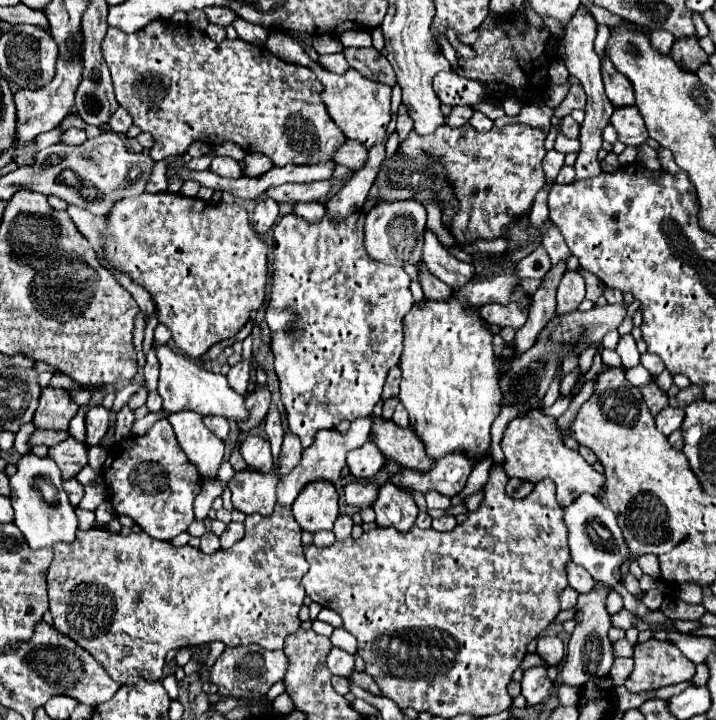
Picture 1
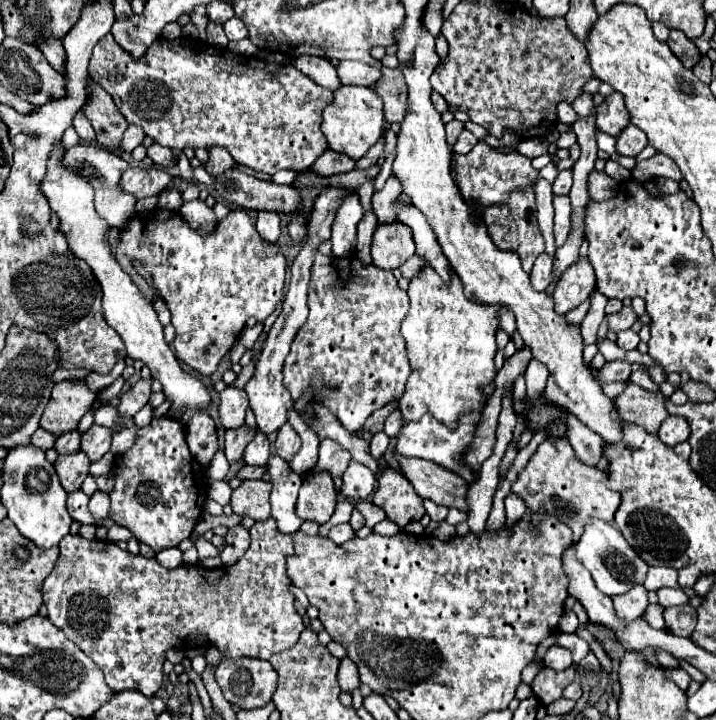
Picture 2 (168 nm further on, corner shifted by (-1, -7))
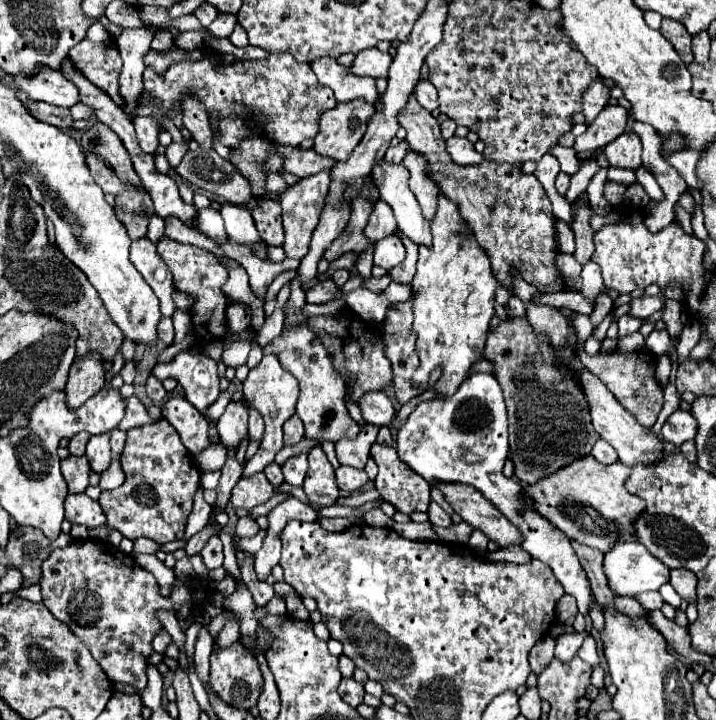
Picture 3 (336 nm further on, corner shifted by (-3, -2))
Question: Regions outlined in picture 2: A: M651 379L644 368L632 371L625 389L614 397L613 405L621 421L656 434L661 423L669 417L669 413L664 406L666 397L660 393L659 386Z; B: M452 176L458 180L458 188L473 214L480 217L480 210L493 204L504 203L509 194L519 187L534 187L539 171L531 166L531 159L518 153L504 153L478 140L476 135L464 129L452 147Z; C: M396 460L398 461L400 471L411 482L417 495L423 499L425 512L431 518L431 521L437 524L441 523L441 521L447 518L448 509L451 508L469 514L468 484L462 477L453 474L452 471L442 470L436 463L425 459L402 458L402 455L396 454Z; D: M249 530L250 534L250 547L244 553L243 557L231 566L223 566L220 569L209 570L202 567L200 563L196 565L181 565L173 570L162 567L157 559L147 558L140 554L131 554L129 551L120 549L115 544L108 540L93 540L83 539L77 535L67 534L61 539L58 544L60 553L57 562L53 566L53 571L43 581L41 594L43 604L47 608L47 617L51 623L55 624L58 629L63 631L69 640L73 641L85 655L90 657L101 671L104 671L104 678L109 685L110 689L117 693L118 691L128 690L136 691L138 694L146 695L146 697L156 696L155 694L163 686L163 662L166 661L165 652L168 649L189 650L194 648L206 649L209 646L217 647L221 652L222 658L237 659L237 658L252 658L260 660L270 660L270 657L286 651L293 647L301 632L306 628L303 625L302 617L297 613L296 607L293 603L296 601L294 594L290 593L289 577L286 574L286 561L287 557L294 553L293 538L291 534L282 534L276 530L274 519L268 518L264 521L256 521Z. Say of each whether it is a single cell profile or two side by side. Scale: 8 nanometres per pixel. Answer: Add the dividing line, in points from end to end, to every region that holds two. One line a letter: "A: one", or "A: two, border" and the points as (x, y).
A: two, border (629, 380), (644, 387), (659, 393)
B: two, border (478, 140), (465, 154), (457, 152), (452, 154)
C: two, border (423, 500), (427, 498), (448, 508)
D: one

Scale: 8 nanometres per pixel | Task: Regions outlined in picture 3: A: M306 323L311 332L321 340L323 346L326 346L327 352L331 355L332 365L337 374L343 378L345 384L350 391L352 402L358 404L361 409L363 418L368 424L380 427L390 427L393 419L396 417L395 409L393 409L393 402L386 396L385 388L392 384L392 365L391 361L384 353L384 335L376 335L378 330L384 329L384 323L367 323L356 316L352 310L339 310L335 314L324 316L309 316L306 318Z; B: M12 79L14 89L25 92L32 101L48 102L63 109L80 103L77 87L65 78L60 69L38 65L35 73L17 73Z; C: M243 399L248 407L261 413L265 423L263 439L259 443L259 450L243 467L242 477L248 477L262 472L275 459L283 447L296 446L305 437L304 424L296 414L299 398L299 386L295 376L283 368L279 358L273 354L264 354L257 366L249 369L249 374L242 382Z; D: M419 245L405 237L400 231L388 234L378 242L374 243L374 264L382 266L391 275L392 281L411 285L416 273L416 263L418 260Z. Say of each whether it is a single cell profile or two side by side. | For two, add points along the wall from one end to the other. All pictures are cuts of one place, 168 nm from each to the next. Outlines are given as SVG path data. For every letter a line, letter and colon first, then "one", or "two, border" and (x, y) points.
A: two, border (383, 393), (367, 392), (358, 403)
B: one
C: two, border (295, 414), (293, 413), (282, 424), (282, 441), (284, 446)
D: two, border (397, 232), (403, 241), (405, 256), (388, 271)

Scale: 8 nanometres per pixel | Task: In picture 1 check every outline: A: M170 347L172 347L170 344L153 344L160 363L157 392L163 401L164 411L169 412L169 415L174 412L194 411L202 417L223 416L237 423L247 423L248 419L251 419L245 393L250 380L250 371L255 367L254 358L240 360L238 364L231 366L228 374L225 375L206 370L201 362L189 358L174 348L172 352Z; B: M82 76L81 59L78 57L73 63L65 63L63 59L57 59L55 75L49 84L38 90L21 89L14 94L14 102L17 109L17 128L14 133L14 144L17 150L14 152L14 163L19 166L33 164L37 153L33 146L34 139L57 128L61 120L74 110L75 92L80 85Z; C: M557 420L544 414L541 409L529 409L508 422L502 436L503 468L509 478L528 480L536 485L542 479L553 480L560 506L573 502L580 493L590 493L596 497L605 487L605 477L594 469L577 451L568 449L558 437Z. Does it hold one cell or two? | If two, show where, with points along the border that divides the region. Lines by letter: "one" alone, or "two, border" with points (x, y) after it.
A: two, border (227, 375), (228, 382), (238, 392), (244, 393)
B: one
C: one

